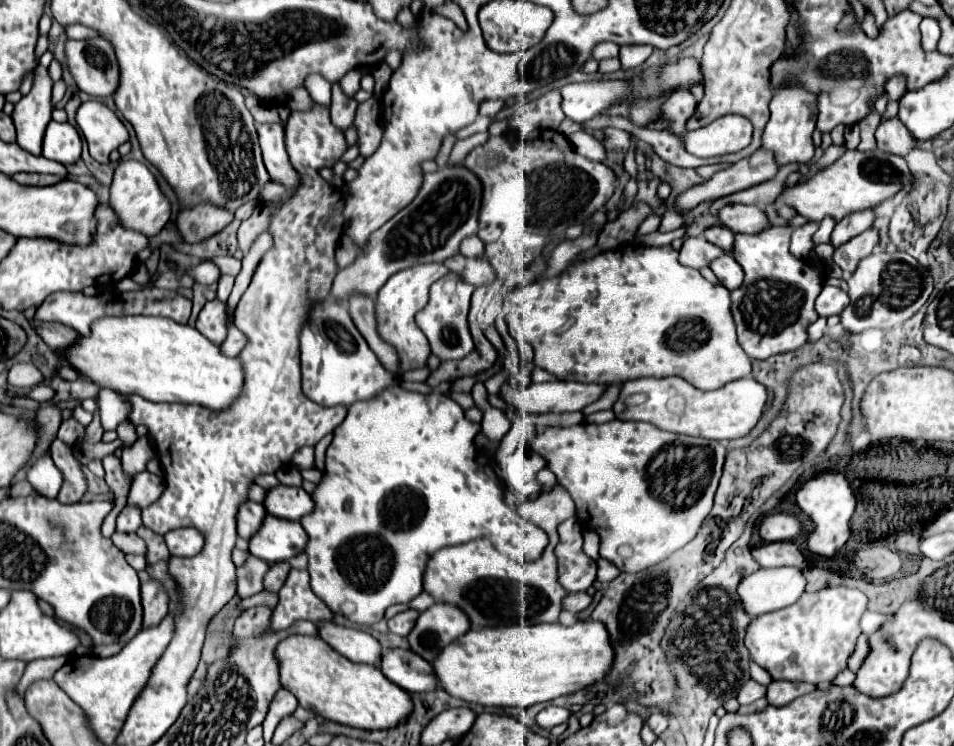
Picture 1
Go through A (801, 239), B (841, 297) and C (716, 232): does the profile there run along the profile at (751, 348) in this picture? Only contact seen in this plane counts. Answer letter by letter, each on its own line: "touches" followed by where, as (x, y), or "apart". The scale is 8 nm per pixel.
A: touches (789, 249)
B: touches (815, 301)
C: touches (734, 243)

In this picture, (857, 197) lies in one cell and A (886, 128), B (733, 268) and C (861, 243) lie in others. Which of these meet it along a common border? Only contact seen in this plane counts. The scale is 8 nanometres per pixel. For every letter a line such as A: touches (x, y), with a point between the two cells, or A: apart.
A: touches (890, 152)
B: apart
C: apart

